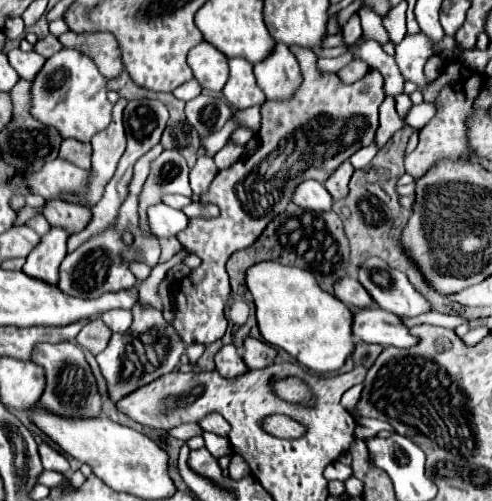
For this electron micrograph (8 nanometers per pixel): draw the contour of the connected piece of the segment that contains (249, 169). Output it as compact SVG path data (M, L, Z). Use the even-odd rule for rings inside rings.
M291 46L289 50L301 68L303 82L299 90L295 90L289 100L267 100L263 104L259 150L219 170L209 190L201 194L201 204L217 204L221 214L217 218L189 218L187 230L177 234L181 246L201 258L201 266L177 280L171 290L175 302L171 326L185 346L207 346L219 340L227 330L225 304L231 294L229 276L225 272L227 258L259 238L265 226L287 208L299 182L309 178L325 182L339 164L375 138L377 108L385 98L383 76L371 70L359 82L347 86L339 82L337 74L319 72L317 56L311 50L303 50L301 46Z

